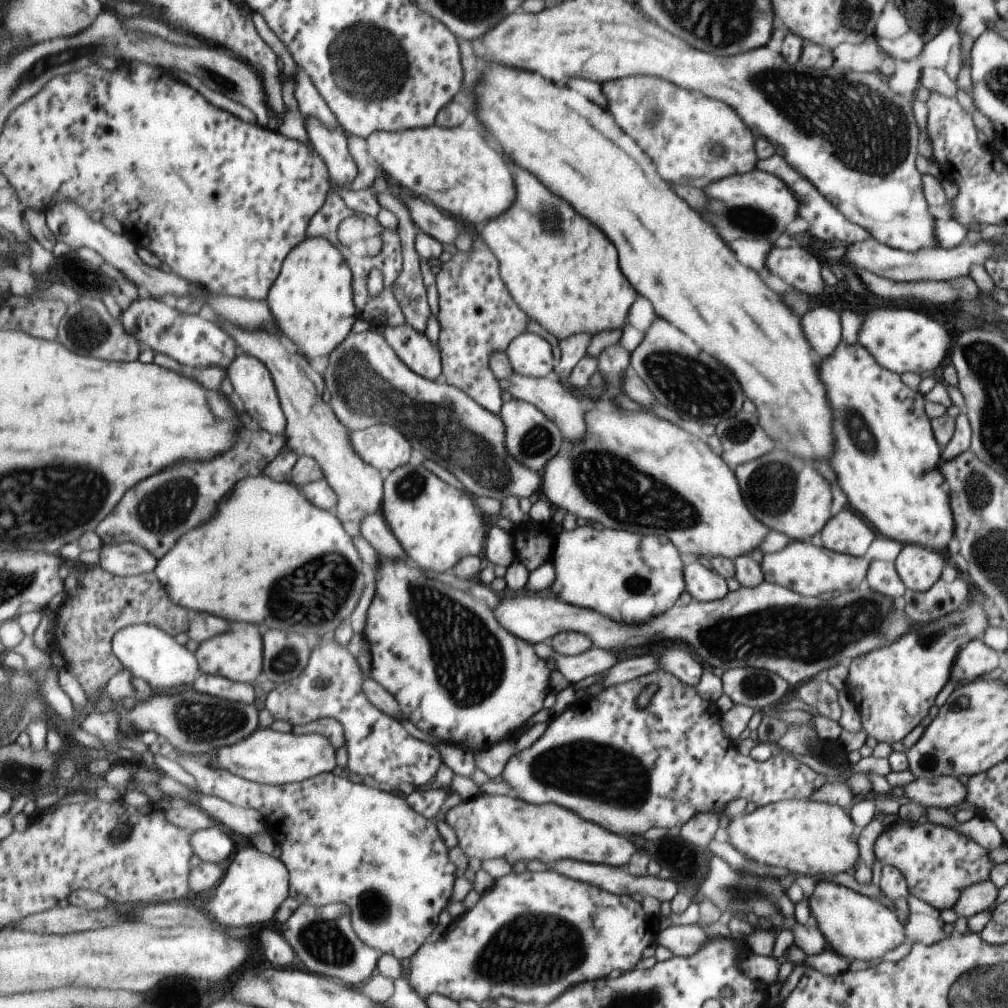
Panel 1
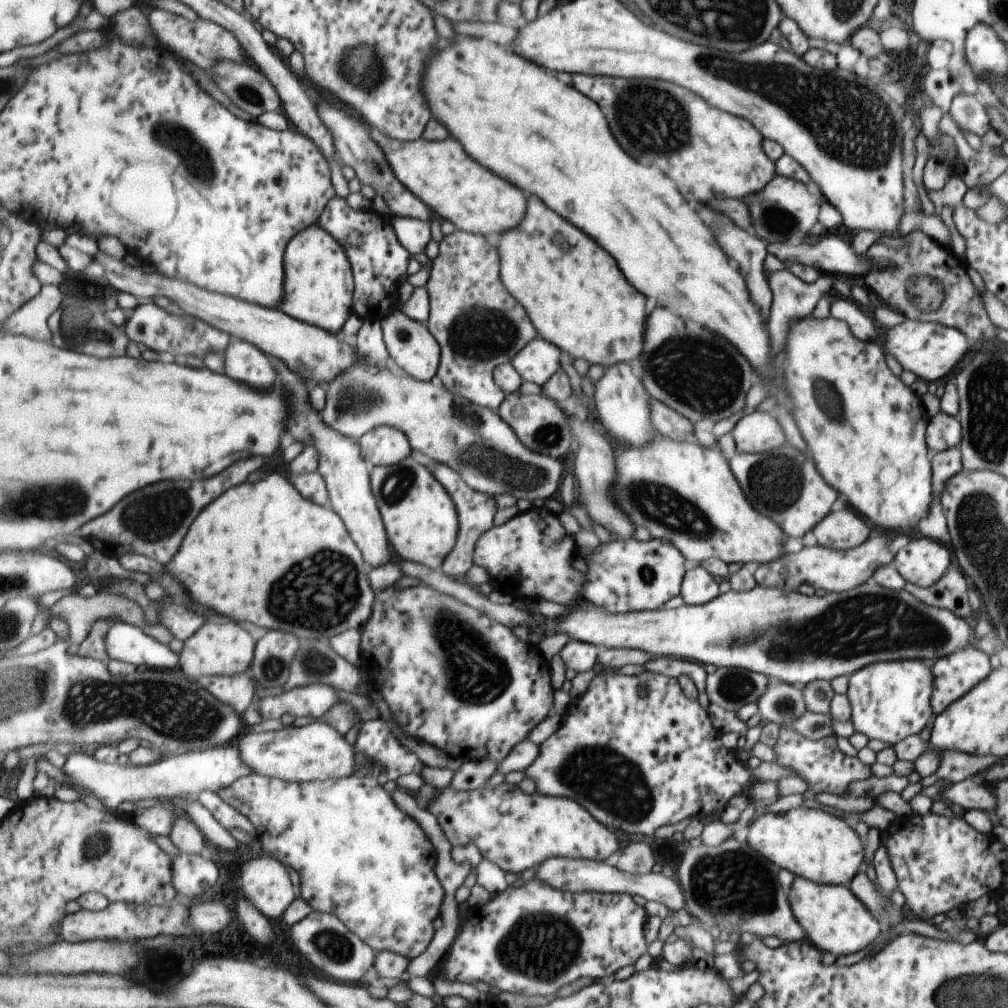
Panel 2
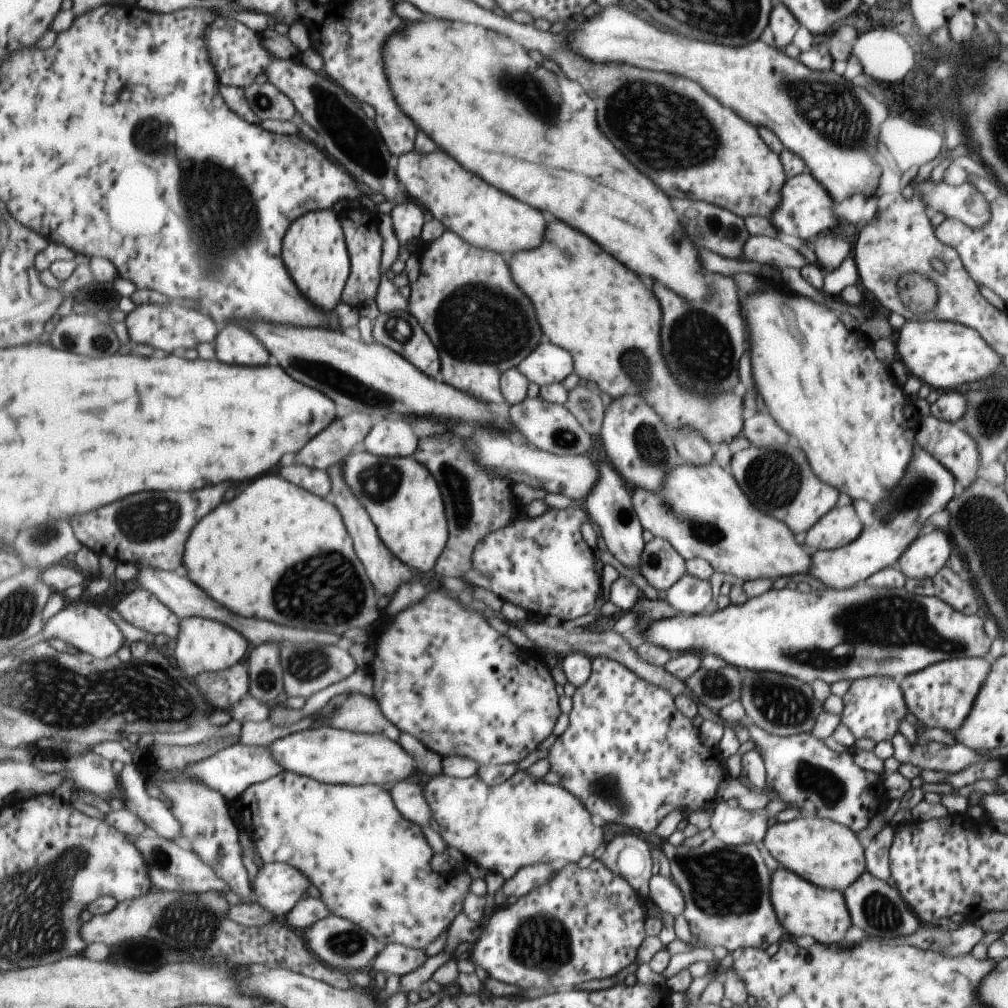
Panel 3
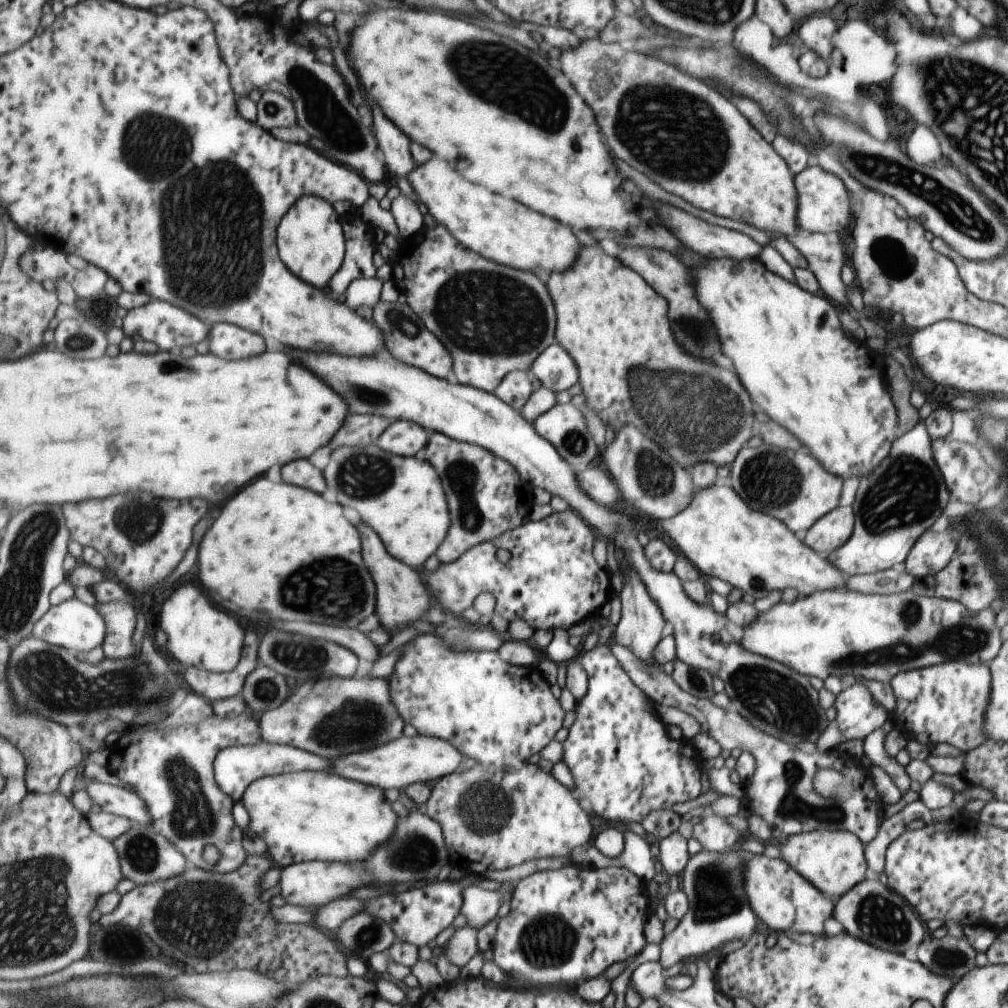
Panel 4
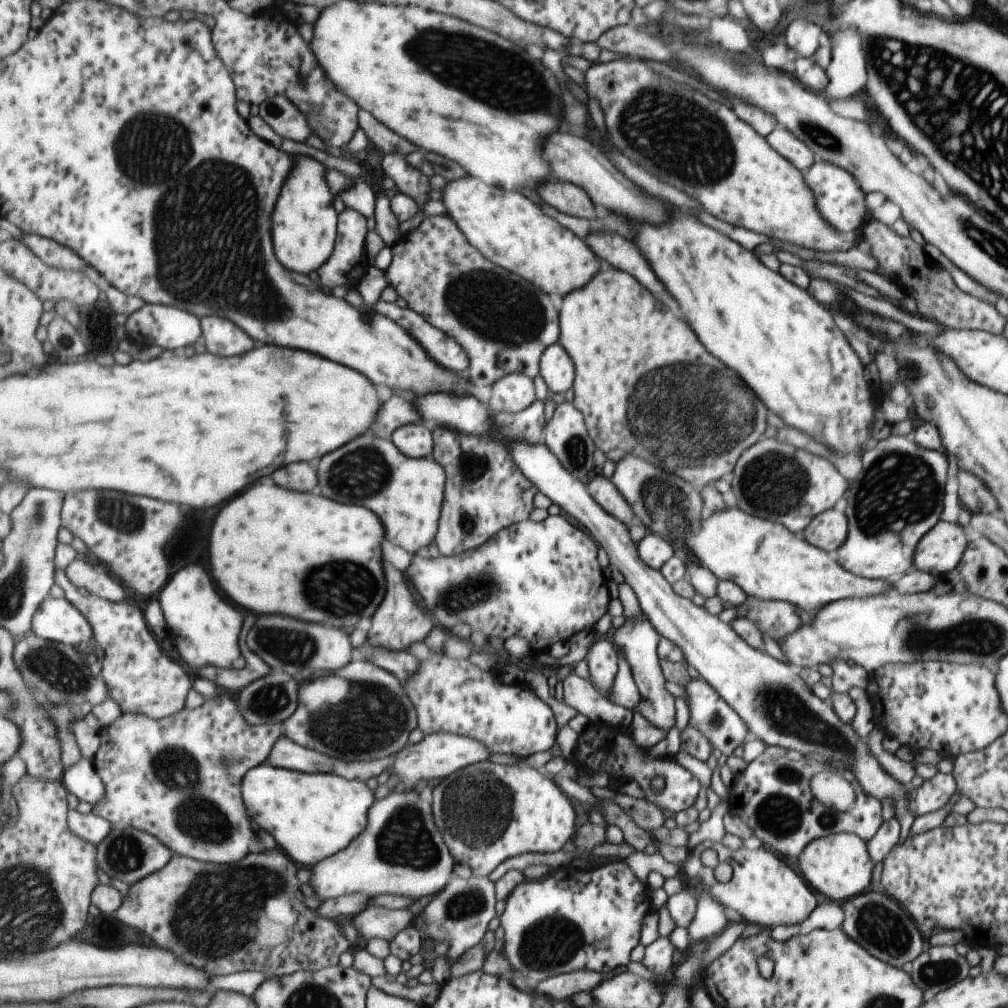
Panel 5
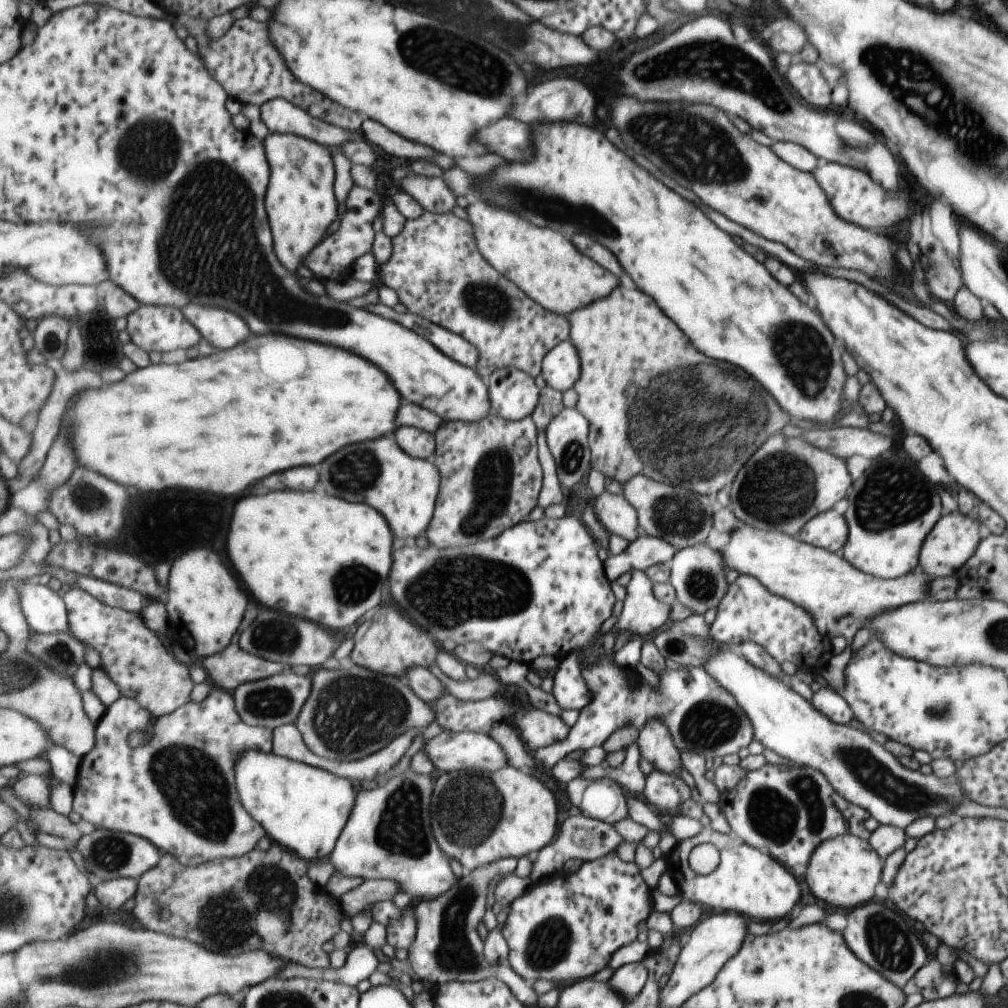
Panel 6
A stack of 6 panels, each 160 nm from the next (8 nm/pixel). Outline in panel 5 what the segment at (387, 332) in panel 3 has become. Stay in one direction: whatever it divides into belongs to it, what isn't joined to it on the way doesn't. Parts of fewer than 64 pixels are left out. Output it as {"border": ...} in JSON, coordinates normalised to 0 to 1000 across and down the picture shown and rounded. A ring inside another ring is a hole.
{"border":[[[377,298],[370,308],[401,323],[438,363],[451,369],[466,365],[464,349],[445,330],[431,324],[419,312],[408,305],[394,304]]]}

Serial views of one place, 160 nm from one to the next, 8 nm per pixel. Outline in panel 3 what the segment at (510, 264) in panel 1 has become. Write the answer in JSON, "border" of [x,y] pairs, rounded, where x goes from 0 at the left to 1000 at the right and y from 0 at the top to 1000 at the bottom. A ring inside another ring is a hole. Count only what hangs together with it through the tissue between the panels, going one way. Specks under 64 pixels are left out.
{"border":[[[553,220],[545,224],[543,238],[535,248],[509,252],[505,260],[514,285],[519,287],[531,303],[540,331],[549,341],[567,350],[571,357],[571,371],[584,379],[589,379],[590,387],[600,389],[607,396],[628,390],[635,391],[652,409],[662,428],[684,424],[705,442],[724,438],[725,435],[729,435],[735,429],[736,395],[733,395],[733,391],[704,392],[672,381],[654,347],[656,310],[650,294],[646,298],[646,290],[638,284],[638,280],[626,268],[616,264],[612,256],[602,252],[584,234],[559,220]]]}

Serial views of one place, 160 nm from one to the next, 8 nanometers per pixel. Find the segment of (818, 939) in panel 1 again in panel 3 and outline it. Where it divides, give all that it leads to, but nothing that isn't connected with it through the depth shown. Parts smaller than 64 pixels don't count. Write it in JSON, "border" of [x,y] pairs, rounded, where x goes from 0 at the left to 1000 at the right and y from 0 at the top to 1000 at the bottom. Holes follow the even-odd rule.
{"border":[[[706,829],[687,842],[671,840],[660,833],[655,844],[664,855],[665,871],[677,885],[677,908],[687,936],[701,942],[713,938],[720,944],[727,944],[739,939],[759,941],[766,935],[773,935],[778,922],[764,896],[764,866],[757,856],[755,840],[745,836],[720,838]]]}

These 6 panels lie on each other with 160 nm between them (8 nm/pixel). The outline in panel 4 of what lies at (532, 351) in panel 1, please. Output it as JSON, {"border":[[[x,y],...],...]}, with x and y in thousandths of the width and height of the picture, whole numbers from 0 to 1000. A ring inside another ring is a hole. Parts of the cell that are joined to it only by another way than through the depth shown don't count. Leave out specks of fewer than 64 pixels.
{"border":[[[556,340],[545,343],[529,361],[527,372],[533,375],[539,384],[549,389],[559,389],[575,379],[575,366],[566,351]]]}

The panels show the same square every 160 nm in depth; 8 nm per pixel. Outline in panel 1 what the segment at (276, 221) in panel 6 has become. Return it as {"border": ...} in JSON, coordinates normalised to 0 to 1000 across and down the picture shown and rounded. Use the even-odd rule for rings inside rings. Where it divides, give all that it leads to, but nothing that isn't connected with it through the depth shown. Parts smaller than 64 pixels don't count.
{"border":[[[304,235],[282,258],[264,299],[282,335],[306,357],[327,353],[345,335],[356,315],[351,294],[351,270],[340,248],[323,236]]]}

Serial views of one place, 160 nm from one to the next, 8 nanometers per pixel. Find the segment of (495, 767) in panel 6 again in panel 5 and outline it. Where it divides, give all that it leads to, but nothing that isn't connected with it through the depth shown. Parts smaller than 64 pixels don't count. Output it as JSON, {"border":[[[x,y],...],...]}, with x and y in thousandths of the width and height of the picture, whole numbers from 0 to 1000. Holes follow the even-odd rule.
{"border":[[[444,726],[428,727],[422,729],[418,736],[405,739],[393,747],[391,757],[385,768],[391,767],[396,771],[396,782],[411,781],[418,772],[423,774],[443,773],[445,769],[451,769],[452,766],[468,758],[485,755],[487,748],[489,747],[480,736],[469,731]]]}

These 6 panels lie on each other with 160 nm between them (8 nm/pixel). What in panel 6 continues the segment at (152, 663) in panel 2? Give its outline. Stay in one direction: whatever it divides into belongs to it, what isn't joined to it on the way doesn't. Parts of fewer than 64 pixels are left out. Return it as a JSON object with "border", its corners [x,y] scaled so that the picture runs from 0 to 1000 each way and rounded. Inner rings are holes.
{"border":[[[35,574],[18,581],[21,603],[33,627],[41,629],[70,628],[70,609],[64,593]]]}

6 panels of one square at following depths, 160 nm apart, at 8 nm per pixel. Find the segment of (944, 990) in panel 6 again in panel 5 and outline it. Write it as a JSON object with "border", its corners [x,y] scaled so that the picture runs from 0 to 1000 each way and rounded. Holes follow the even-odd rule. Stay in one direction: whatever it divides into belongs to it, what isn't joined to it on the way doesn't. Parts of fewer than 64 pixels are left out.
{"border":[[[945,938],[919,940],[905,952],[904,971],[910,974],[918,991],[945,978],[959,969],[961,956],[958,949],[951,948]]]}

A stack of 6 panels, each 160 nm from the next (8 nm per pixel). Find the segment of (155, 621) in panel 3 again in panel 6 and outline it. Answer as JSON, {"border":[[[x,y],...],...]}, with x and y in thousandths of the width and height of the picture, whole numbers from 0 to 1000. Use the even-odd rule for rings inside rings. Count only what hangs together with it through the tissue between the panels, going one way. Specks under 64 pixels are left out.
{"border":[[[78,581],[69,582],[63,592],[70,609],[69,627],[100,649],[99,661],[118,679],[122,690],[134,691],[142,702],[148,703],[156,711],[171,707],[190,694],[193,679],[188,662],[174,655],[174,651],[164,643],[156,628],[144,619],[141,610],[108,601]]]}

